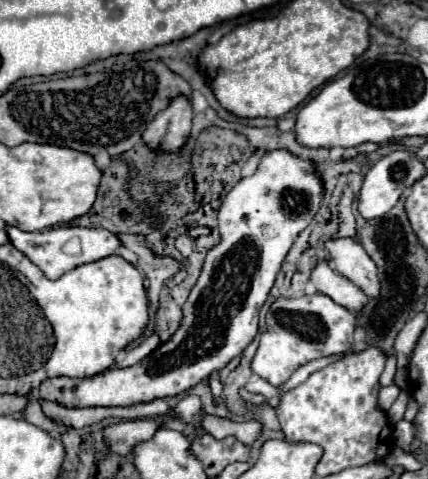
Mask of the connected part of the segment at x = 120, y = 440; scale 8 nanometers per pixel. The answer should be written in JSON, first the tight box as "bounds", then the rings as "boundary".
{"bounds":[105,419,161,455],"boundary":[[[139,419],[139,421],[123,421],[117,425],[109,425],[105,429],[105,437],[111,445],[111,451],[117,455],[133,455],[135,445],[143,441],[151,441],[155,431],[161,429],[159,421]]]}

